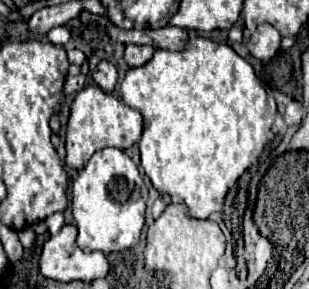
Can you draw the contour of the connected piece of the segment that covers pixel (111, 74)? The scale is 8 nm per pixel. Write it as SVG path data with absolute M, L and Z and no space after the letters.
M100 61L92 73L96 85L100 85L104 91L114 91L116 81L118 81L118 71L110 61Z

